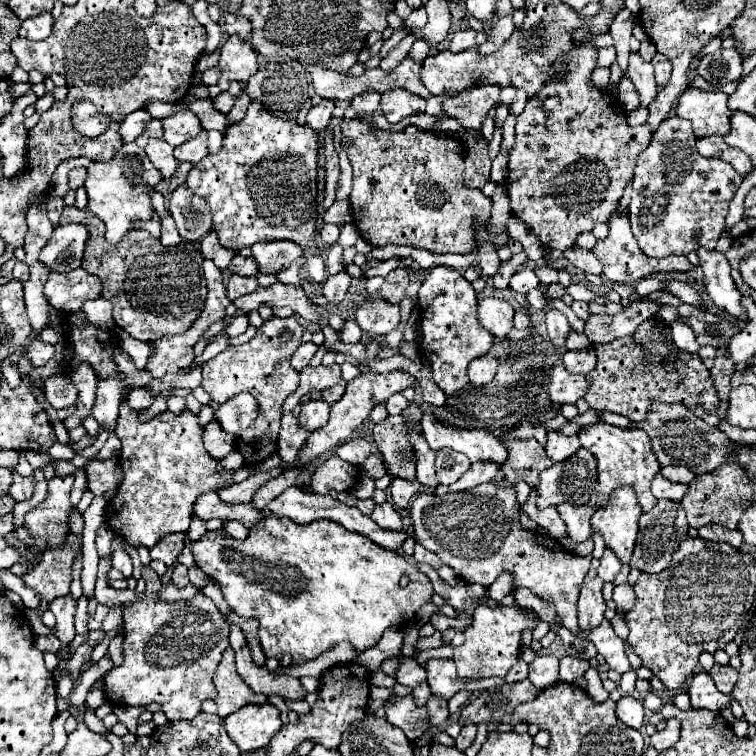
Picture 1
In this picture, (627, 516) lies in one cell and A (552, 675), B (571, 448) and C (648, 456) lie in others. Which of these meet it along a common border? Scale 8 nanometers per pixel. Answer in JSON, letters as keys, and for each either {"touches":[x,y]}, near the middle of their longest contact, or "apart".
{"A":"apart","B":"apart","C":{"touches":[619,486]}}

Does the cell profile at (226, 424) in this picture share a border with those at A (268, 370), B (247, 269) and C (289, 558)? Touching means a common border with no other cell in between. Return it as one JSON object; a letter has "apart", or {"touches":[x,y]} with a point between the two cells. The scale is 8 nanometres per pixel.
{"A":{"touches":[255,401]},"B":"apart","C":"apart"}

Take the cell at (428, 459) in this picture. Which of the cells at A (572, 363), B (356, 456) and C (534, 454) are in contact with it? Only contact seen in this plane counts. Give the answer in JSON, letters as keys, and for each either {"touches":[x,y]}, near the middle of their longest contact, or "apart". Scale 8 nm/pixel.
{"A":"apart","B":"apart","C":"apart"}

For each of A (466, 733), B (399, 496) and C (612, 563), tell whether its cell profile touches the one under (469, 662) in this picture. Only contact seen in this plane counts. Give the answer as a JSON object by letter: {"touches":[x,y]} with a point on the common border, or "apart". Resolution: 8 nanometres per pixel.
{"A":"apart","B":"apart","C":"apart"}

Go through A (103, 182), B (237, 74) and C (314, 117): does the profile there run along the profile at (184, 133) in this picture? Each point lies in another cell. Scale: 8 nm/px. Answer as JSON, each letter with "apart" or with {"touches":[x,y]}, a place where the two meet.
{"A":"apart","B":"apart","C":"apart"}

